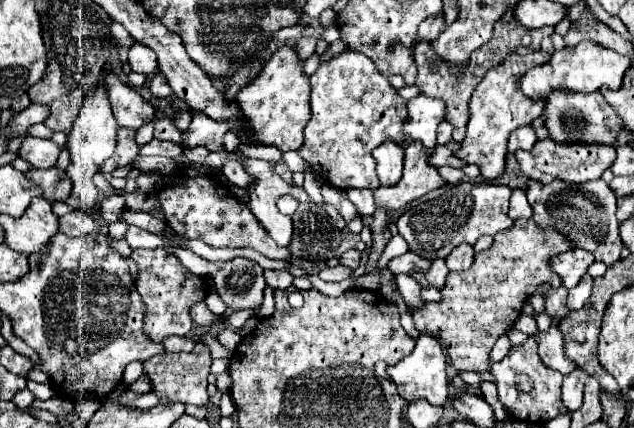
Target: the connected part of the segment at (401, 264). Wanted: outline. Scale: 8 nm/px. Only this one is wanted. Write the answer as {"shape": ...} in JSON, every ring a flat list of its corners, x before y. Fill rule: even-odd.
{"shape":[[408,251,408,253,400,255,400,257,394,257,388,263,388,267,390,267,390,271,394,275,398,275,398,273,410,273,410,271,426,273,430,269,430,261,424,259,424,257,420,257,420,255,416,255,414,251]]}

